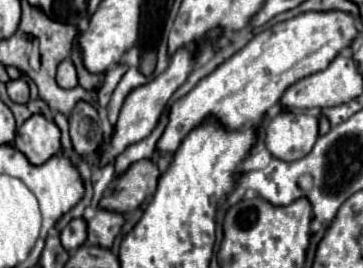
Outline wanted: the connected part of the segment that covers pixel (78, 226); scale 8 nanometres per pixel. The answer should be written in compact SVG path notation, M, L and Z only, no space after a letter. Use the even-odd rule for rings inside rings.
M76 218L72 220L64 230L62 230L62 246L66 250L76 250L86 242L86 220L84 218Z

